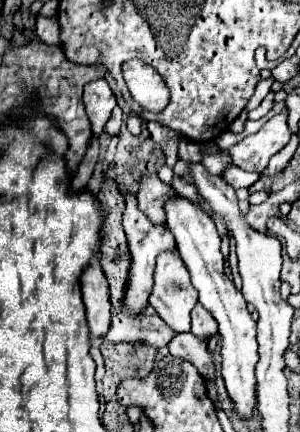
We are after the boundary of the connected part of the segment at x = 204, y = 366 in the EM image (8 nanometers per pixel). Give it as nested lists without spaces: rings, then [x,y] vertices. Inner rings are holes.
[[[192,332],[178,334],[168,342],[168,352],[172,356],[180,356],[184,360],[190,360],[198,372],[202,372],[204,378],[208,378],[208,396],[216,402],[216,386],[214,386],[214,362],[212,354],[206,348],[206,342]],[[206,354],[206,356],[204,356]]]

